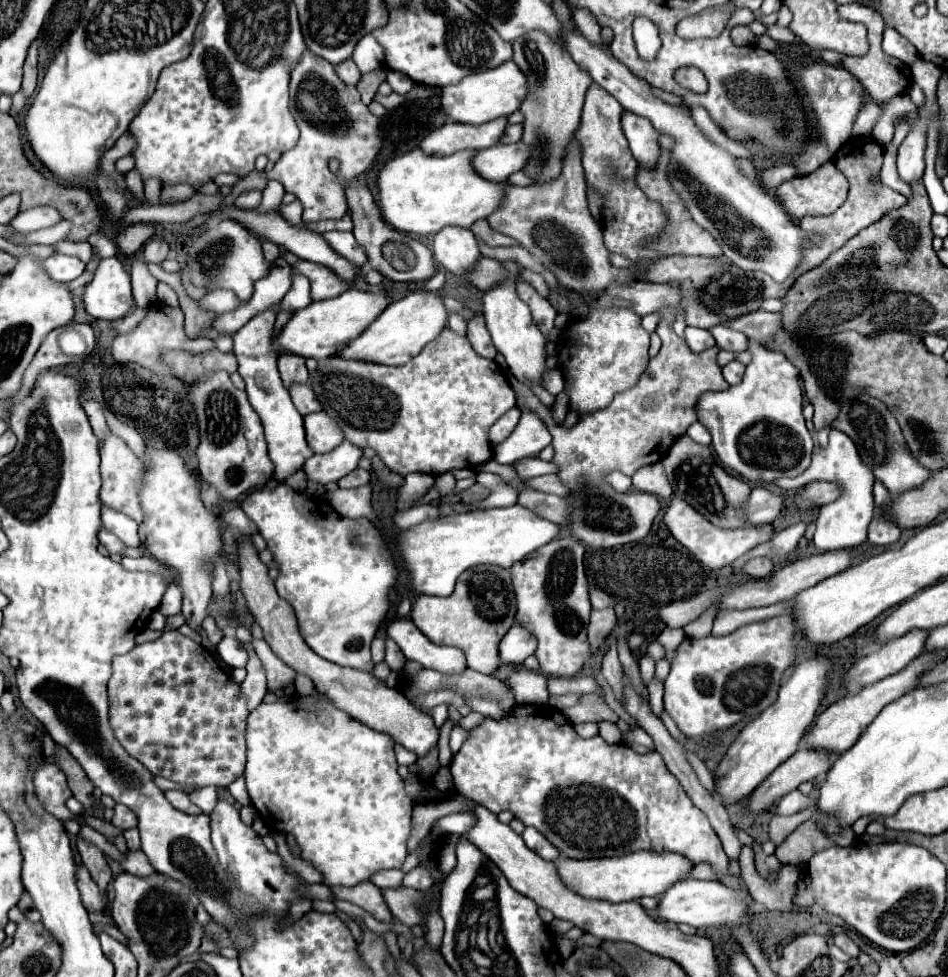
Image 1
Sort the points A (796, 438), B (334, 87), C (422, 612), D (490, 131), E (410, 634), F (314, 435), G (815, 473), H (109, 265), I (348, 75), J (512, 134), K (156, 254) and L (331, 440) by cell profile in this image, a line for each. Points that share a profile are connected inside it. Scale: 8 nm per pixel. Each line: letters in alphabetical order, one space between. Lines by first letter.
A
B
C
D
E
F L
G
H
I
J
K

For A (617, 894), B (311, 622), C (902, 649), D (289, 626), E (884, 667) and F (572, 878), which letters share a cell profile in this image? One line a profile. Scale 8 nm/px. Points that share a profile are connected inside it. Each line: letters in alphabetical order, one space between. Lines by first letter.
A F
B
C E
D

